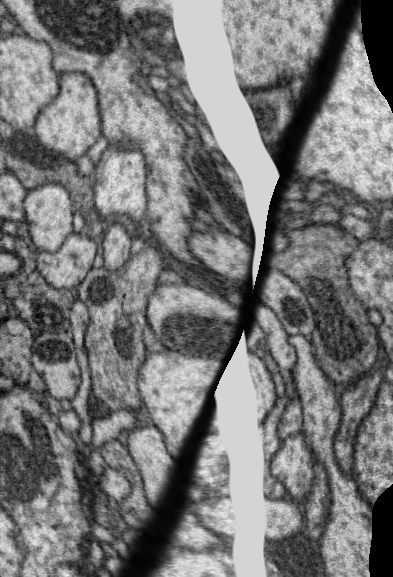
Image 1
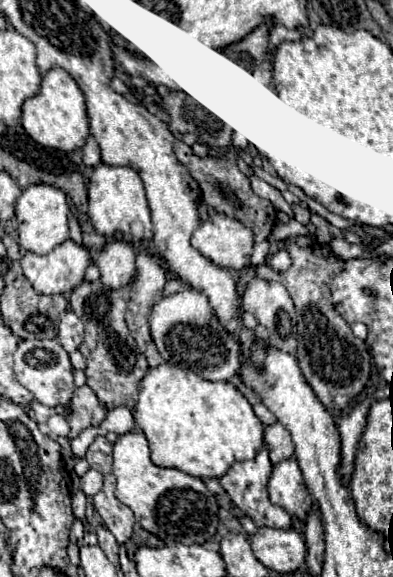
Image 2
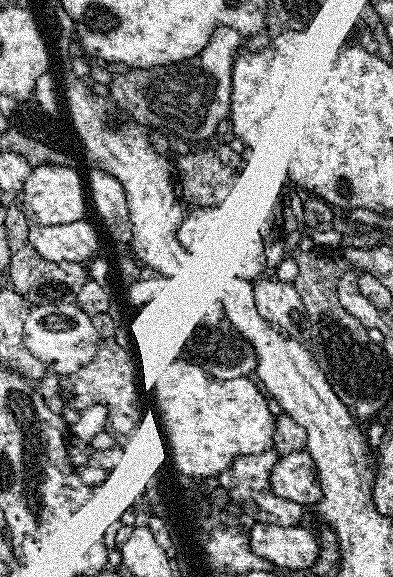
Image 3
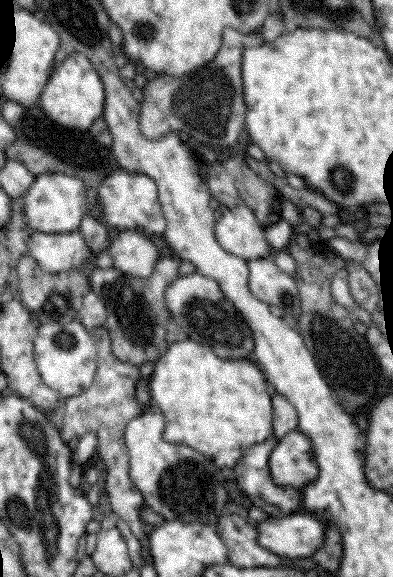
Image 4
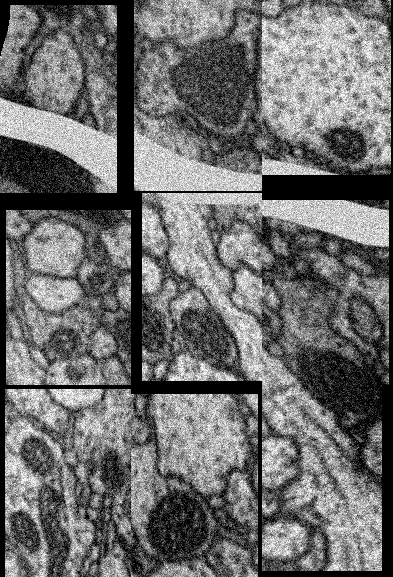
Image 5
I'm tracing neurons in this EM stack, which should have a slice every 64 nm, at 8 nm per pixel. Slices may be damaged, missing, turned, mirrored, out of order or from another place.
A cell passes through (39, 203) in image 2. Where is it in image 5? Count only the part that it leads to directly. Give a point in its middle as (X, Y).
(55, 247)

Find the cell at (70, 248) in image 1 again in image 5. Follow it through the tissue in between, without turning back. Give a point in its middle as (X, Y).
(53, 294)

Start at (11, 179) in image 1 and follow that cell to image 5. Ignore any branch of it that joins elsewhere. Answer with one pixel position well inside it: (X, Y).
(11, 222)

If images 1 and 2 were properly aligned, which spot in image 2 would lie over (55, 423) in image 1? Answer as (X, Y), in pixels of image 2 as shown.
(41, 429)

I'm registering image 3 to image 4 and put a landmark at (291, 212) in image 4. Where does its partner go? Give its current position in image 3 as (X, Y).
(296, 222)

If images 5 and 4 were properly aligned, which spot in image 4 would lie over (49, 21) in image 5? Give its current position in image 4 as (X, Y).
(68, 42)

